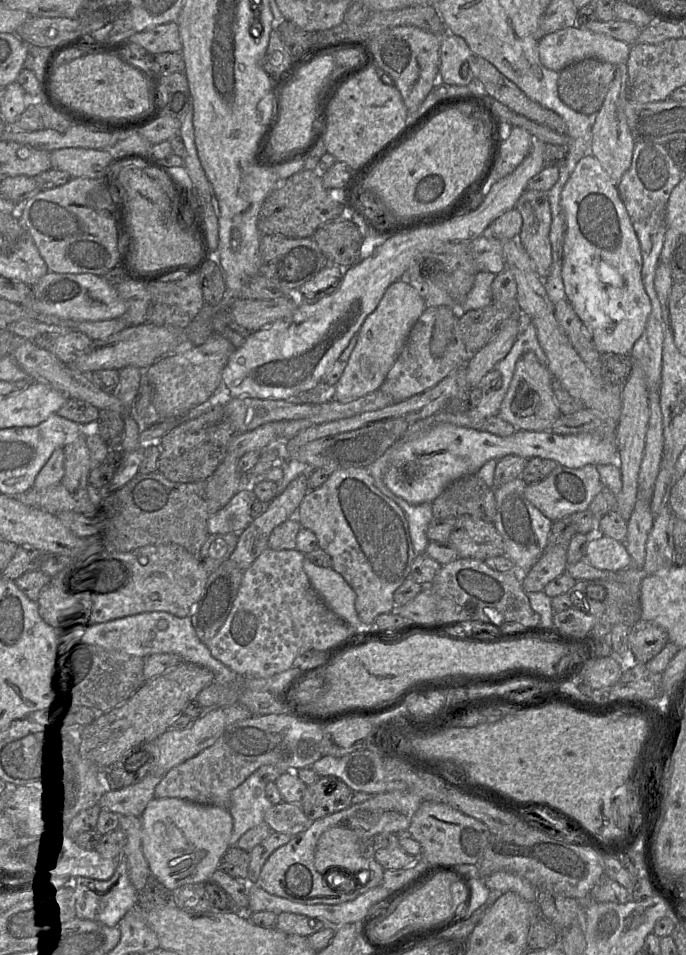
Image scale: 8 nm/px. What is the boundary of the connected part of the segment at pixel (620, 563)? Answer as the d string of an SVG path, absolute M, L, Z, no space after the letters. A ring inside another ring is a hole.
M600 533L591 537L584 559L602 570L618 571L631 566L631 556L624 542Z

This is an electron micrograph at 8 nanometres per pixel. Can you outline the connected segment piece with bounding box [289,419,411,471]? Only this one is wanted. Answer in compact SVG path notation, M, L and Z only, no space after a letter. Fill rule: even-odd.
M403 419L379 421L354 430L309 442L296 450L289 459L307 464L311 469L339 470L366 468L385 454L408 431L411 423Z

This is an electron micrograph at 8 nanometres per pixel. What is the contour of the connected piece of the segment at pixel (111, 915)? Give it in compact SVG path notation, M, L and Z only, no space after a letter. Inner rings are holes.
M121 860L108 880L80 879L77 881L77 918L116 927L122 917L137 904L138 891L129 880L127 865Z

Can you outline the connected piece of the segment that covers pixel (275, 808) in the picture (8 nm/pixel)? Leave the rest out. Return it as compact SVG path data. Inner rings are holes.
M282 802L274 804L265 812L264 822L272 831L296 835L306 830L311 821L302 811L299 804Z

